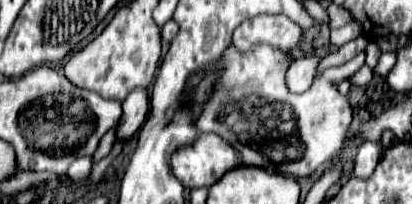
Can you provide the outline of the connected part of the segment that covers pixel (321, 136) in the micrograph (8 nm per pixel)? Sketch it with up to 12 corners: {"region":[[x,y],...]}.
{"region":[[274,47],[226,51],[198,129],[246,165],[308,177],[342,149],[336,91],[364,53],[290,95]]}

